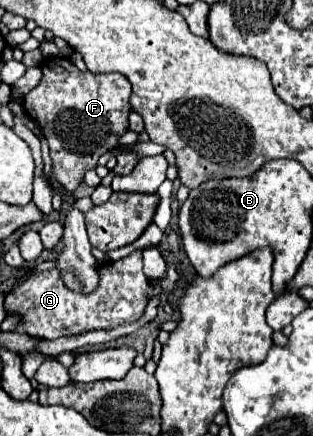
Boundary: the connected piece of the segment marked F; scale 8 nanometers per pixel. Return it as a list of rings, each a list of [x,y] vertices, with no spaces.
[[[66,57],[44,59],[40,69],[42,69],[40,85],[24,97],[24,111],[40,125],[40,131],[44,133],[50,145],[50,157],[54,161],[54,177],[62,181],[62,185],[68,191],[74,191],[82,183],[84,171],[94,169],[98,157],[112,151],[118,145],[118,137],[128,131],[128,115],[130,115],[128,97],[132,93],[132,87],[122,73],[104,73],[104,75],[100,73],[94,75],[90,71],[82,73]]]

